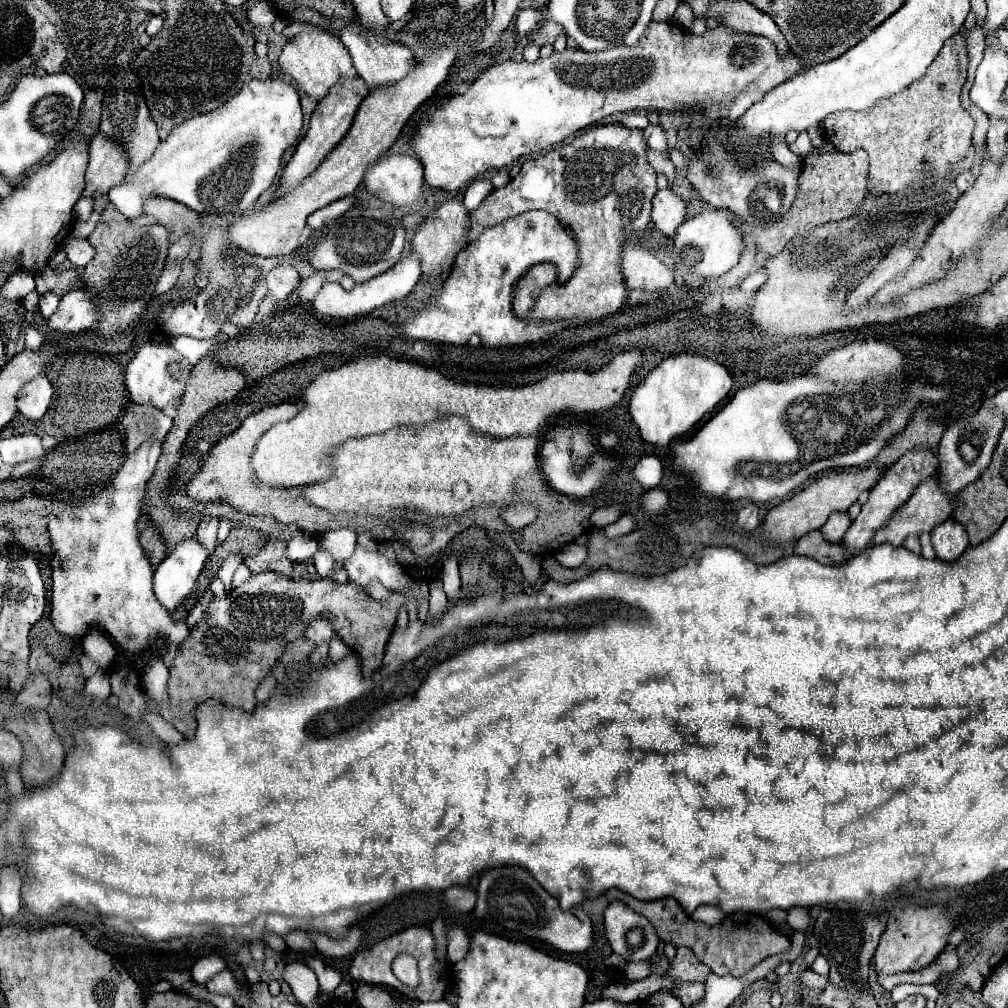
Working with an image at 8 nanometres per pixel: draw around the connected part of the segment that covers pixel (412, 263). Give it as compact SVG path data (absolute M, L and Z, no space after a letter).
M409 254L401 262L397 262L393 268L389 268L389 272L383 272L381 276L375 276L373 280L367 280L365 284L355 284L351 290L345 290L339 282L325 282L321 286L321 290L317 292L317 296L313 298L313 306L315 306L317 312L321 312L325 316L337 316L337 318L367 316L375 308L381 308L387 302L393 302L393 300L399 300L399 298L407 296L413 290L413 286L417 284L419 276L421 276L419 260L413 254Z

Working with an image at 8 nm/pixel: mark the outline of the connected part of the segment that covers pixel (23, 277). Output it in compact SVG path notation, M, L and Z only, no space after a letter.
M13 274L1 288L1 294L8 300L19 301L35 290L33 274Z

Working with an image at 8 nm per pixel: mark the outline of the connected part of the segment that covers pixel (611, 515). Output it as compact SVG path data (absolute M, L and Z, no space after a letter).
M605 506L605 508L597 508L597 510L591 514L589 522L591 522L593 526L597 526L597 528L605 528L607 524L613 524L619 516L621 516L621 508L619 508L619 506Z

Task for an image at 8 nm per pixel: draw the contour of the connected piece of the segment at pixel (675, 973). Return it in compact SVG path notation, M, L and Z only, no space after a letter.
M681 946L681 948L677 948L675 958L669 962L669 970L665 974L665 976L671 976L675 982L665 992L671 992L675 996L675 988L679 984L683 984L683 982L705 982L705 978L709 974L711 974L711 968L705 966L703 962L699 962L697 956L689 948Z

